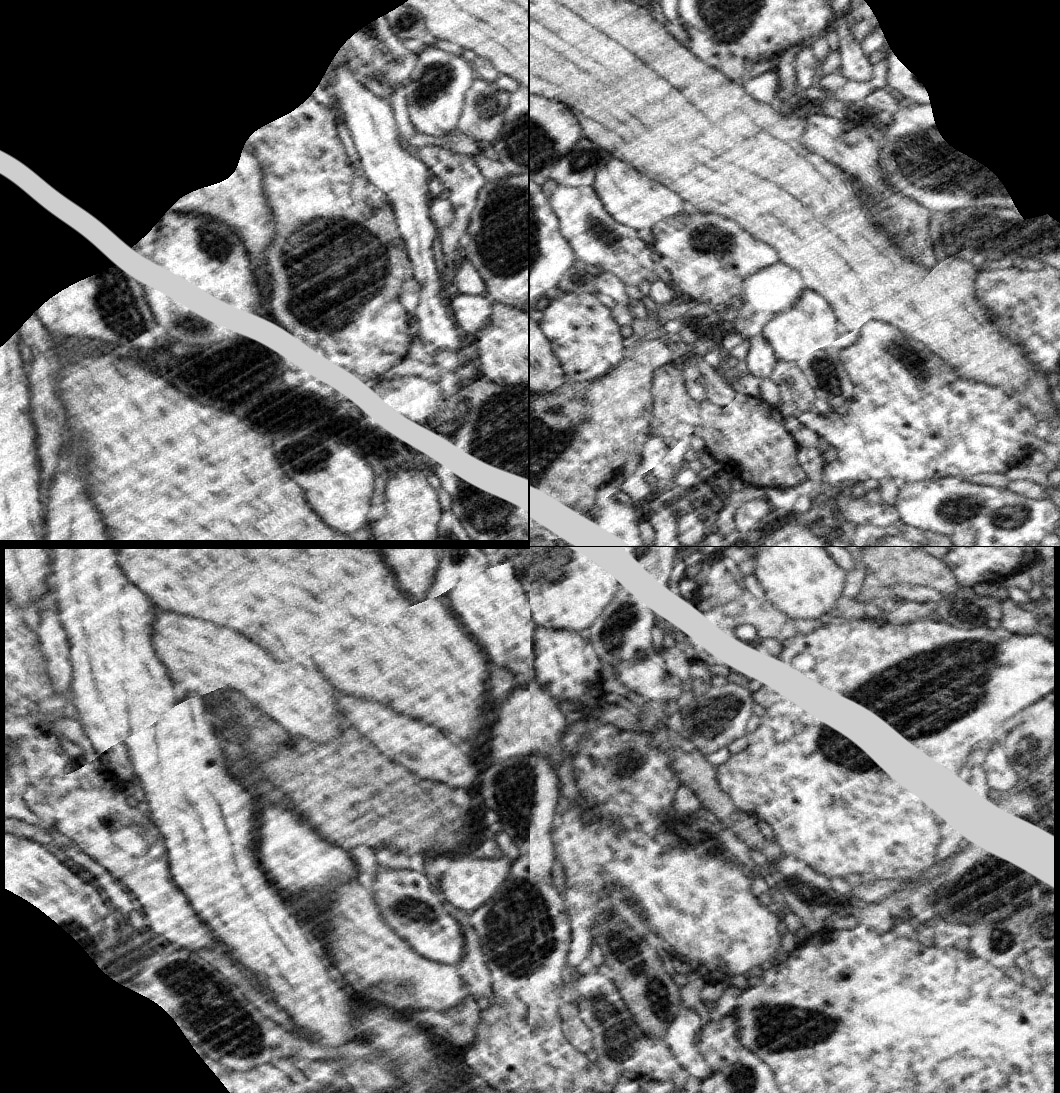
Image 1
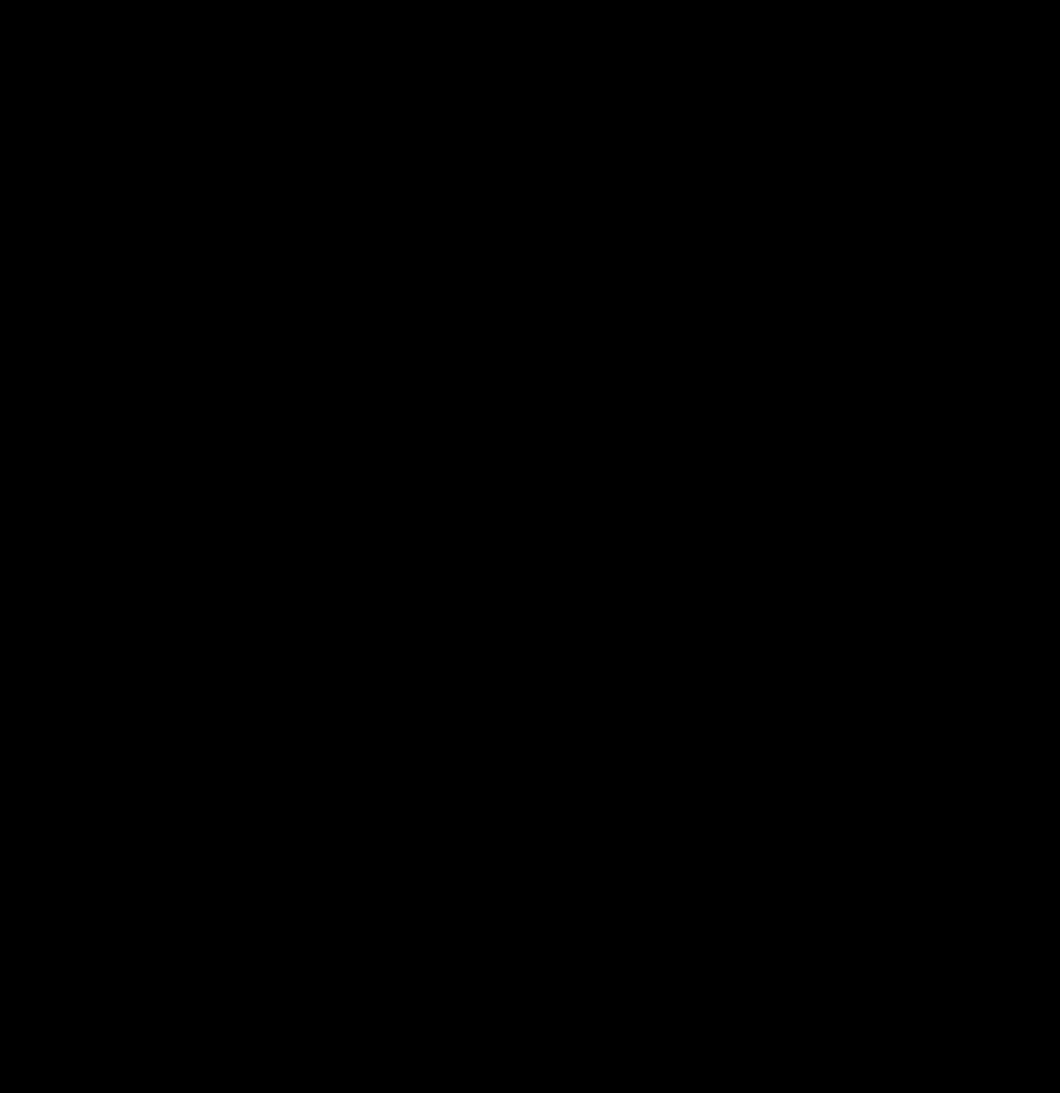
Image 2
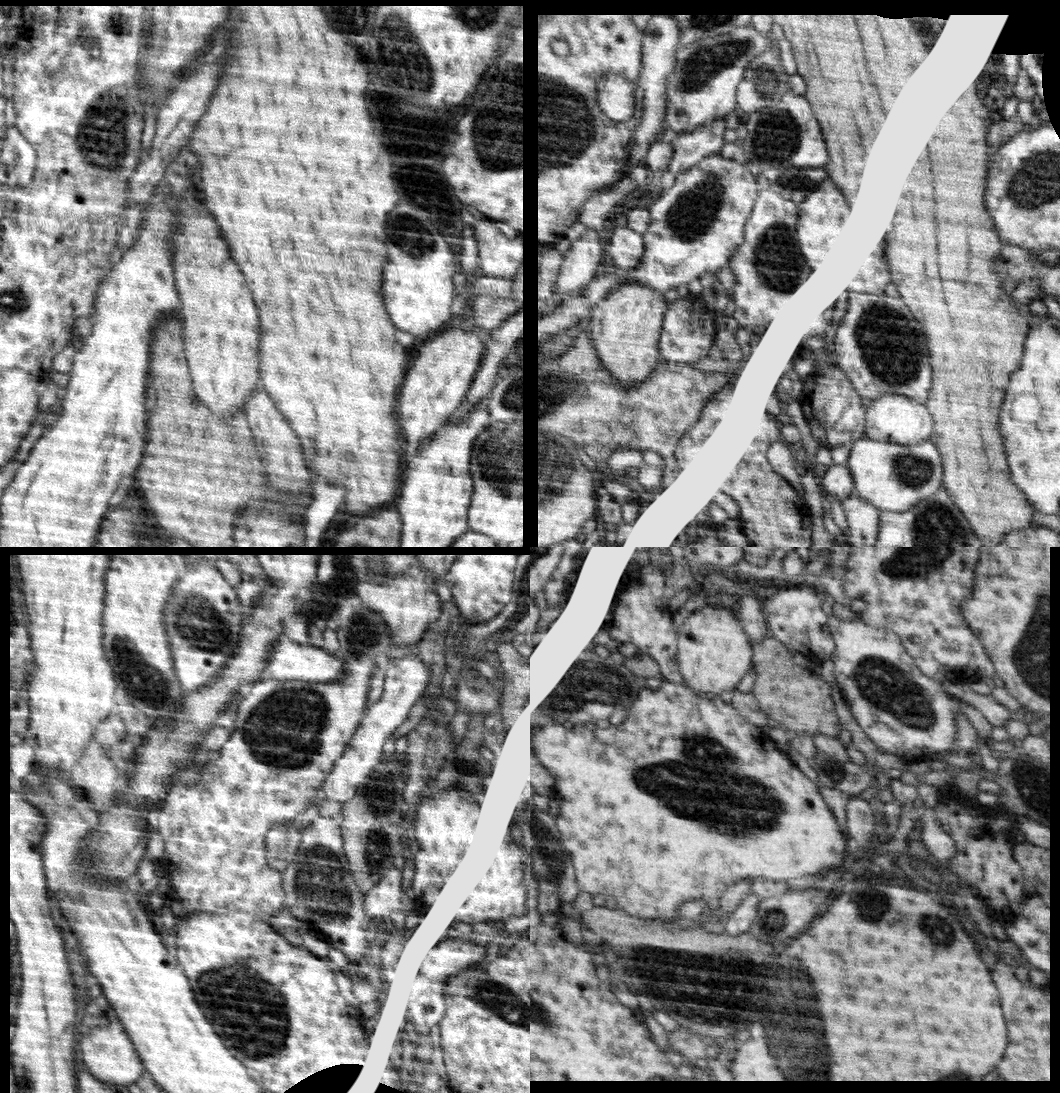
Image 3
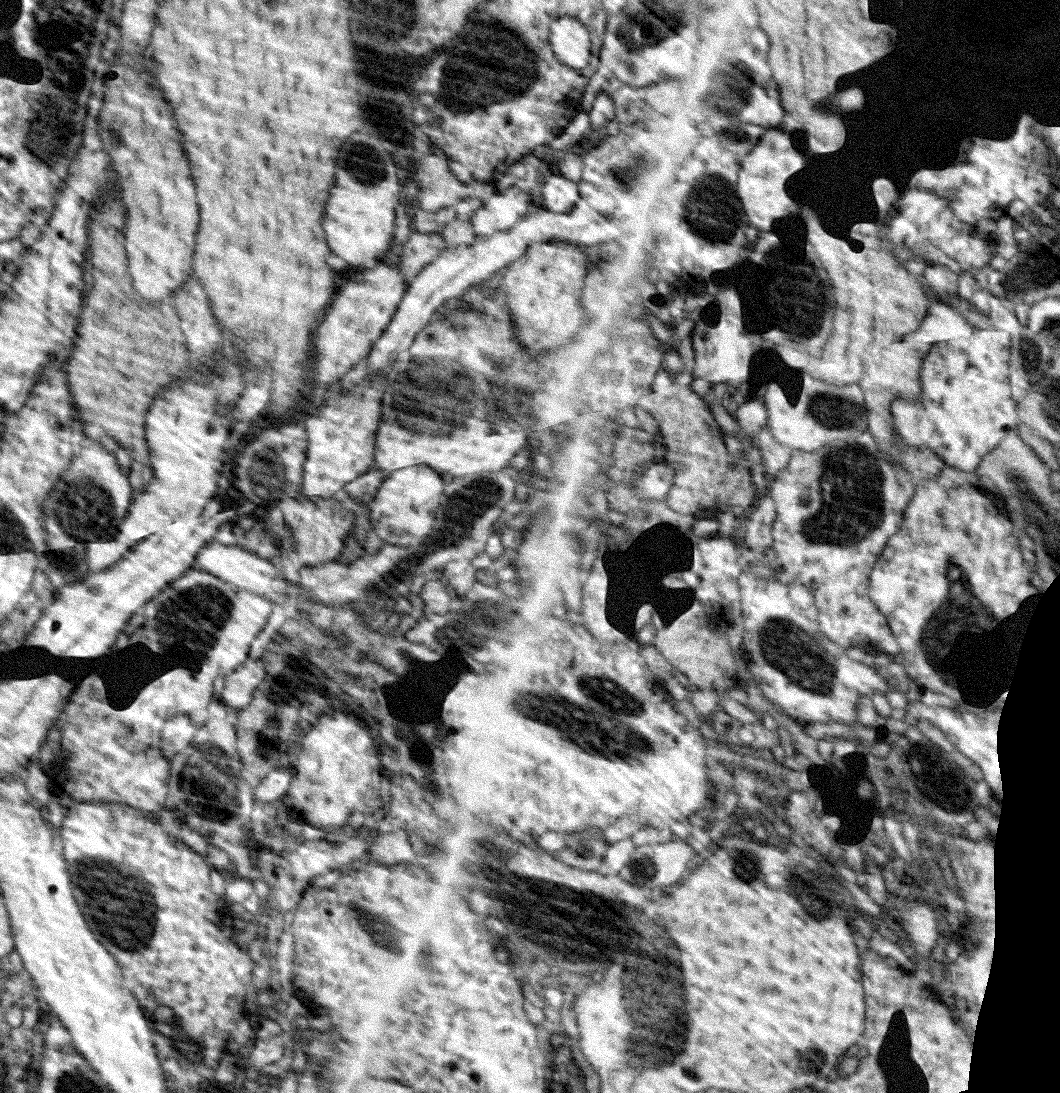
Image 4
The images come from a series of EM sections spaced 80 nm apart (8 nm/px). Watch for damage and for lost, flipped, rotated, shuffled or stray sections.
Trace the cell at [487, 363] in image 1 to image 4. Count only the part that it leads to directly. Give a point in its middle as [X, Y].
[542, 289]

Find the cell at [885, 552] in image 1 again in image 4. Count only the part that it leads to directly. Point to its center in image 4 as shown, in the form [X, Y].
[681, 635]

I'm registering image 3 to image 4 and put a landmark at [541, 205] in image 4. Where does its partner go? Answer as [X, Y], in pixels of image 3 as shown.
[609, 263]

